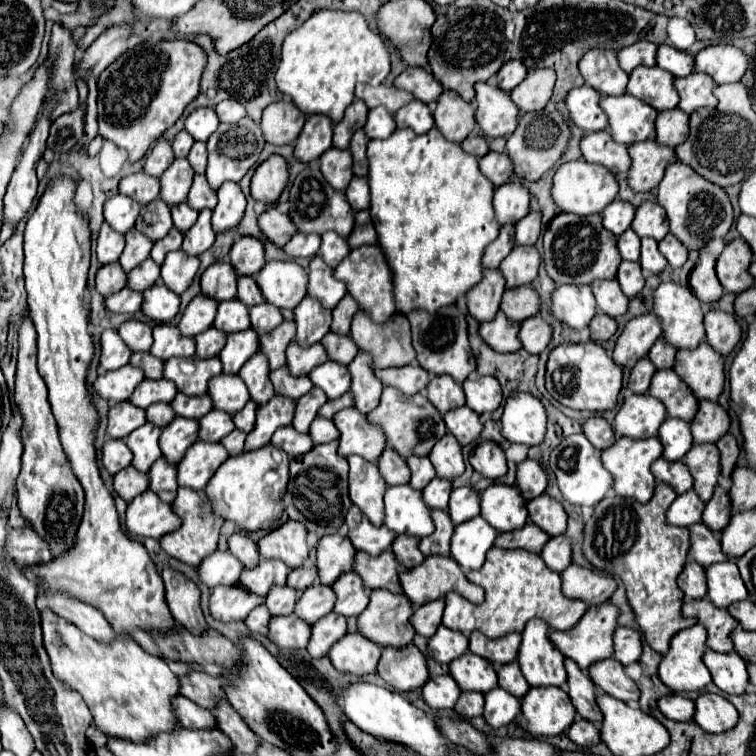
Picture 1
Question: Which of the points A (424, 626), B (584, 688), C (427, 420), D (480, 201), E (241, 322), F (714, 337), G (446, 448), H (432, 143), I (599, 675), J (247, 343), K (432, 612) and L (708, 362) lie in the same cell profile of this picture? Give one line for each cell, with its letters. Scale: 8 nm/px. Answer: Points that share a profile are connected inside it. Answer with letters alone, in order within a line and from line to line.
A K
B
C
D H
E
F
G
I
J
L

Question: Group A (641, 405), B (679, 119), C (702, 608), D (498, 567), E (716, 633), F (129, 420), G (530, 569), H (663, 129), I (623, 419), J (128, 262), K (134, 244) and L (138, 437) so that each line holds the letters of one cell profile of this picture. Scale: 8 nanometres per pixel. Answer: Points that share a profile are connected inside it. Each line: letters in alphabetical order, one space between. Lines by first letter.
A I
B H
C E
D G
F
J K
L

